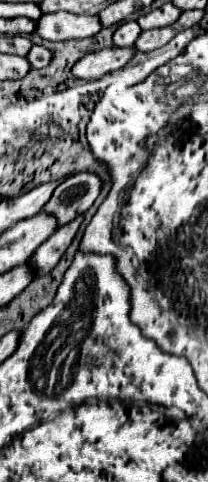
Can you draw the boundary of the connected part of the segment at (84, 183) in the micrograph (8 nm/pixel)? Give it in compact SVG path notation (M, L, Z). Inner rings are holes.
M92 172L68 176L56 186L56 192L52 192L52 200L44 204L42 212L56 216L58 226L64 226L76 216L84 214L94 204L96 196L100 194L100 188L102 182Z

